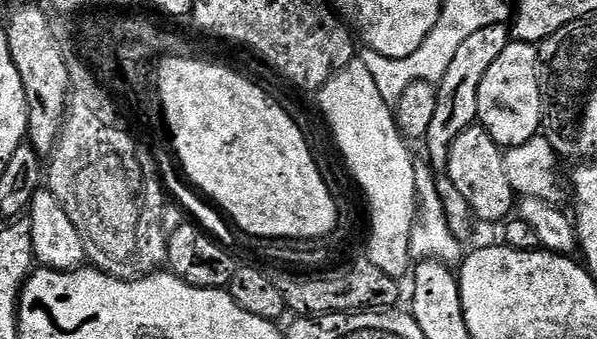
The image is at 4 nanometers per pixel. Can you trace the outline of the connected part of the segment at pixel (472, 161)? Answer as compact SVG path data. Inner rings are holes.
M481 125L469 126L467 132L463 132L463 136L459 136L459 140L451 144L448 174L448 185L457 188L460 195L467 200L472 217L478 223L481 221L501 224L514 213L515 193L507 180L502 147L497 146L495 140L491 140L491 136Z

